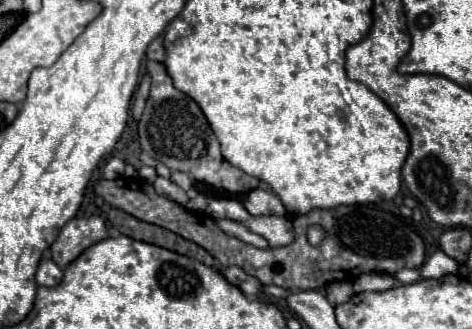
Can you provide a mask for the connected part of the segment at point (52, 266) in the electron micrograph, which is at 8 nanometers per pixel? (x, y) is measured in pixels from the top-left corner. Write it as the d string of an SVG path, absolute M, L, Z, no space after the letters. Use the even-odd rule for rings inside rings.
M42 259L38 265L38 271L36 271L38 285L54 287L60 283L60 279L62 279L62 269L52 259Z

